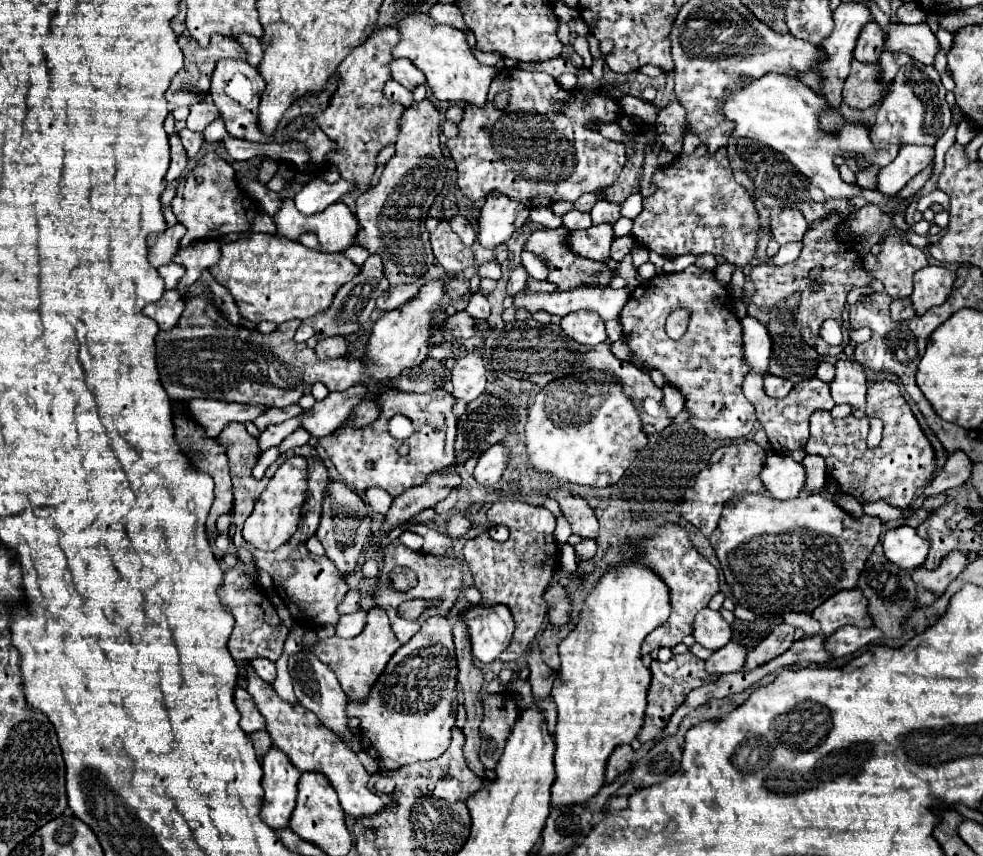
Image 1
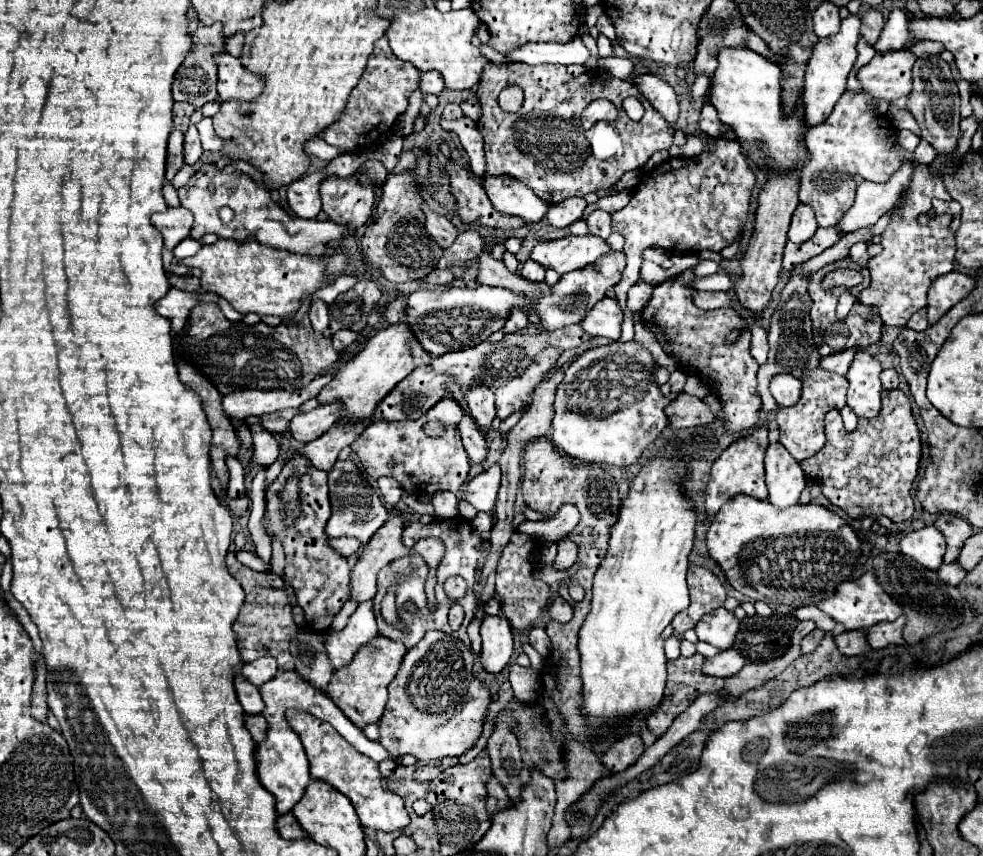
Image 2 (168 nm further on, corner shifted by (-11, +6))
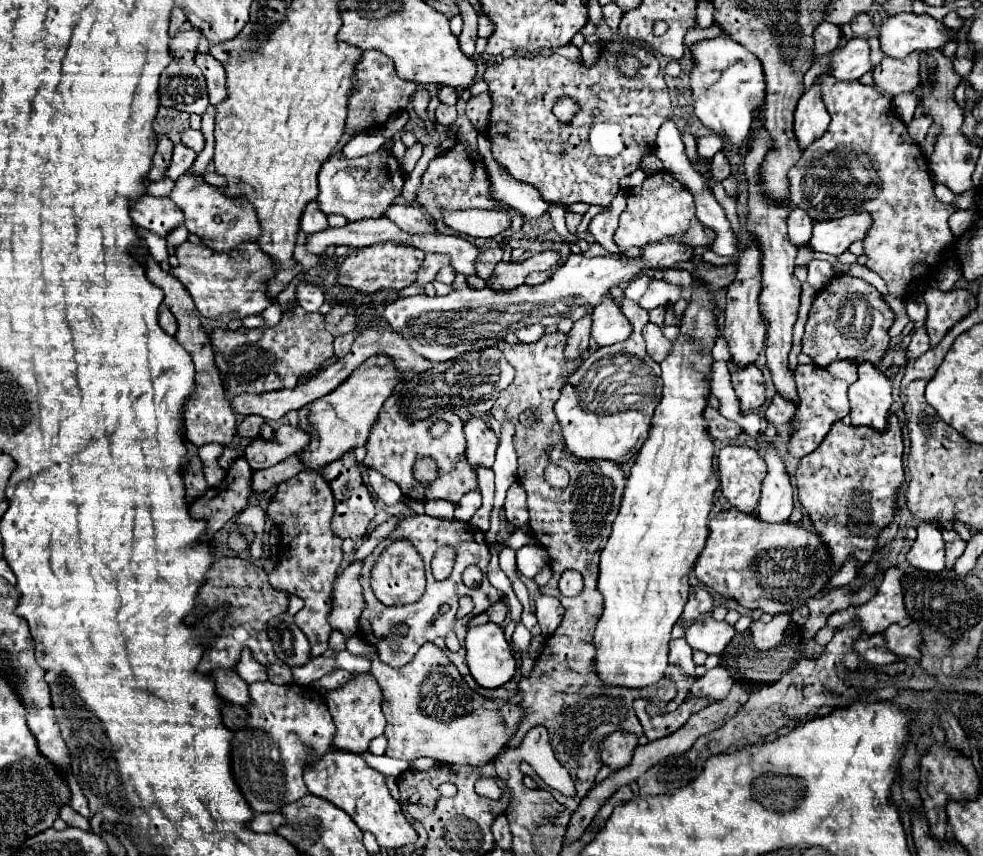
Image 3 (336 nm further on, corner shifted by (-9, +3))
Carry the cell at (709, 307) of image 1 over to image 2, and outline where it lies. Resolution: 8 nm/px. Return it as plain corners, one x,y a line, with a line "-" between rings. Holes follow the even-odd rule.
686,271
674,279
668,279
654,287
654,295
648,307
642,311
642,321
656,335
660,345
668,355
672,355
680,365
698,373
718,391
726,429
746,431
756,427
760,417
760,397
756,391
758,363
750,355
750,331
744,329
744,319
734,309
714,309
702,311
692,303
692,289
686,287
692,281
692,271
-
740,329
742,335
736,343
728,345
726,335

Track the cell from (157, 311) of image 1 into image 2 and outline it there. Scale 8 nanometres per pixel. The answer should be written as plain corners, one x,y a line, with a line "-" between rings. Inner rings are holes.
170,289
158,303
156,303
156,311
162,315
162,317
168,317
170,323
172,323
172,335
178,335
188,317
190,317
190,311
192,307
196,307
198,301
196,301
196,295
194,293
186,293
186,291
180,291
180,289

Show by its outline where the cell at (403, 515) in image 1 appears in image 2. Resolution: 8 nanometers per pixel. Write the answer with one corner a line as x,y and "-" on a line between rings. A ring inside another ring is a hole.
394,513
390,519
376,531
376,535
362,549
358,563
350,573
350,599
356,603
370,601
376,595
376,575
390,561
402,557
406,551
402,543
402,515

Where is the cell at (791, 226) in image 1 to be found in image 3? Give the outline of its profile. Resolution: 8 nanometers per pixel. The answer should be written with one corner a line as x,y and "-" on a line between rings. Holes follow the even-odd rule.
792,208
788,214
788,240
794,246
806,246
812,236
812,218
800,208

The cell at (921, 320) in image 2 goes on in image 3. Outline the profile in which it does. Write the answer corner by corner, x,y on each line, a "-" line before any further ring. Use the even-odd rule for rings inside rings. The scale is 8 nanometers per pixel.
920,326
918,330
914,330
912,340
910,340
908,348
906,348
908,350
908,356
916,358
916,356
924,354
928,348
930,348
930,342
928,342
928,334
926,334
926,326

